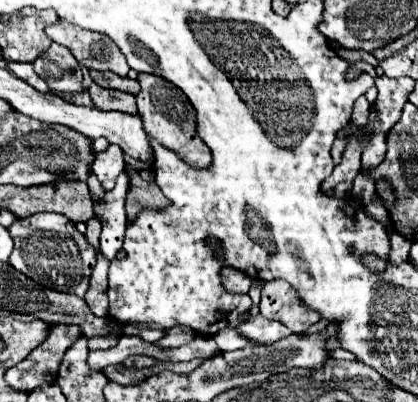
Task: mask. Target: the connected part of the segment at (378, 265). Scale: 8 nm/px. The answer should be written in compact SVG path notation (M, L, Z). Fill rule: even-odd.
M366 255L366 257L362 257L362 263L366 263L368 265L368 269L372 271L372 273L384 273L386 271L386 263L380 259L380 257L374 257L374 255Z

